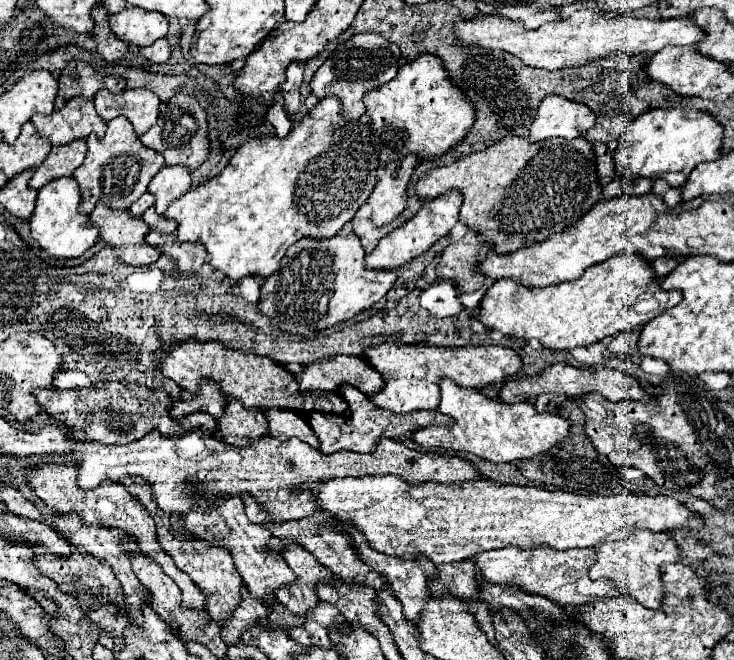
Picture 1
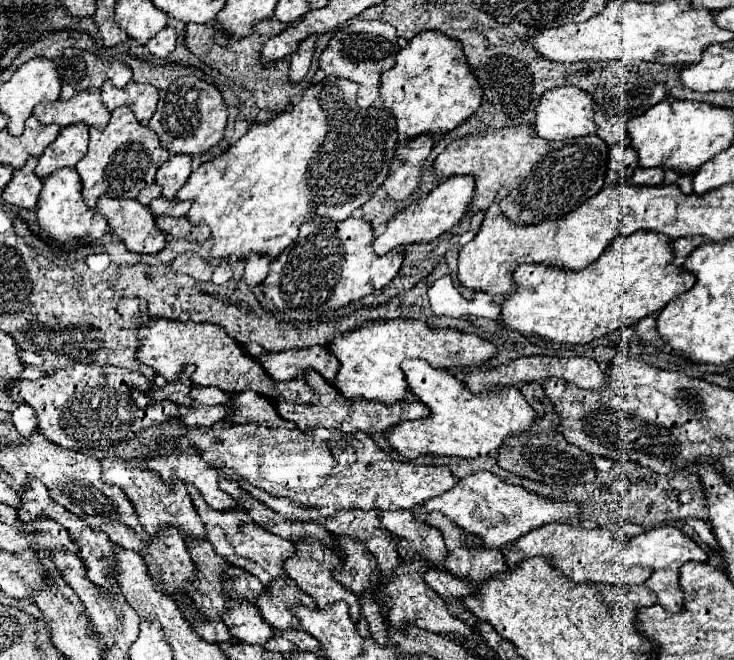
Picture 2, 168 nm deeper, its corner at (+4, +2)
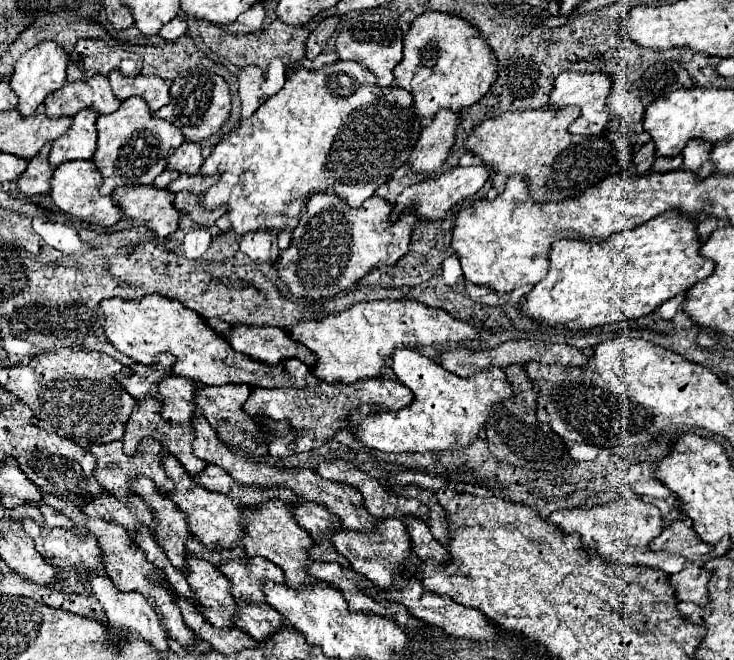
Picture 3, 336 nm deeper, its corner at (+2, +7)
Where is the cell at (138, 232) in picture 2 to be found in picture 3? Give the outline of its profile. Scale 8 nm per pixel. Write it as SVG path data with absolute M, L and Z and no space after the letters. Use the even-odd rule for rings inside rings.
M122 186L114 190L114 200L116 204L124 210L126 218L136 218L140 220L144 226L148 226L158 238L166 238L172 232L176 232L178 228L178 220L182 216L182 212L178 212L174 208L174 194L170 190L160 190L154 186Z

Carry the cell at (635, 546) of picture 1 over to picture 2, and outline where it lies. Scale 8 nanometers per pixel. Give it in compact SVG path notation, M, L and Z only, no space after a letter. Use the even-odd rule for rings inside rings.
M664 525L664 527L656 527L650 531L644 531L638 537L632 537L626 547L616 555L616 561L620 561L620 565L624 567L632 567L632 565L640 565L640 567L648 567L652 569L652 577L646 581L646 587L656 593L658 603L668 609L670 613L678 613L682 611L682 591L680 591L680 583L678 583L678 569L686 563L686 561L706 561L706 553L688 537L684 535L680 529Z

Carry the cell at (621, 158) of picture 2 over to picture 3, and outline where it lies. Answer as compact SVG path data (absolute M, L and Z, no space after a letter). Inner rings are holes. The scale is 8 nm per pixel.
M648 142L648 144L644 144L644 146L640 148L640 152L636 152L636 156L634 156L636 172L638 172L638 174L646 174L646 172L652 168L654 160L656 160L654 144L652 144L652 142Z

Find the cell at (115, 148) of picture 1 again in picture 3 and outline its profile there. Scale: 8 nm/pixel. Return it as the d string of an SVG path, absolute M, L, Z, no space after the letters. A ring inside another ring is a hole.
M140 96L124 100L114 114L102 114L96 126L98 150L92 162L104 178L104 184L100 186L102 196L112 194L112 190L118 186L152 184L154 178L164 172L168 164L166 156L170 156L174 148L178 148L184 142L182 132L178 132L178 128L174 128L170 122L154 118L152 110Z

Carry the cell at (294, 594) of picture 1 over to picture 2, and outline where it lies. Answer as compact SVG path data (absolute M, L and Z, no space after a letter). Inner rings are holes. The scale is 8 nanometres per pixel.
M188 489L188 493L190 493L192 501L194 501L196 511L200 513L200 519L202 519L202 523L206 527L208 541L214 545L216 553L220 553L222 557L226 557L232 565L250 571L266 587L272 585L274 579L288 577L286 571L284 571L284 561L290 559L294 555L294 551L296 551L296 545L292 541L282 539L278 535L272 535L270 531L262 529L254 521L246 521L246 515L244 513L238 513L238 511L222 511L220 513L220 511L210 509L204 503L204 499L196 493L196 489Z

